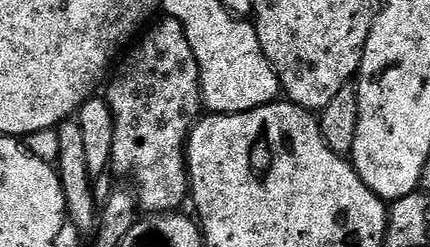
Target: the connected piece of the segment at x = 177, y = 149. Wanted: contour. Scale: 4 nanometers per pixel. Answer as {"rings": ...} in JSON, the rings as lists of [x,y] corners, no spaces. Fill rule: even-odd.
{"rings":[[[167,17],[157,18],[139,36],[139,39],[140,44],[136,48],[133,46],[119,60],[114,74],[106,83],[106,91],[108,87],[106,98],[114,113],[114,153],[111,170],[117,176],[125,175],[133,183],[129,184],[136,192],[141,212],[150,215],[167,215],[179,212],[183,208],[180,206],[186,203],[190,195],[186,148],[190,133],[200,122],[202,112],[205,110],[200,70],[198,61],[194,57],[194,49],[190,49],[190,41],[186,41],[186,29],[178,20]]]}

